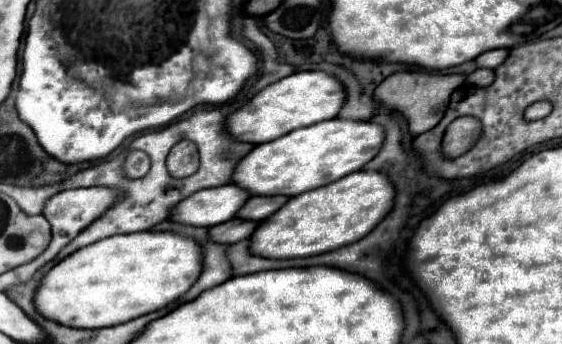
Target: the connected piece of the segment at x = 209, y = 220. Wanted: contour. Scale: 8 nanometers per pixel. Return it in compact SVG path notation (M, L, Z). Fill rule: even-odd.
M235 183L203 189L199 193L193 193L187 201L181 201L181 205L175 207L171 219L187 225L213 227L237 217L241 205L245 205L249 195L251 193L247 189Z

